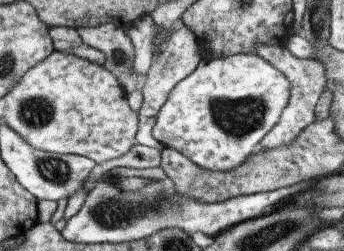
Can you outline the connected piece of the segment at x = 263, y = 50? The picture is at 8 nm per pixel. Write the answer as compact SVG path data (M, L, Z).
M257 44L255 46L255 55L266 60L271 66L280 70L290 81L289 100L285 108L281 111L280 119L273 125L269 132L258 142L257 153L263 149L280 147L288 145L301 132L305 126L314 121L314 108L322 93L326 83L325 69L321 62L315 59L297 59L294 58L285 45L265 46Z

